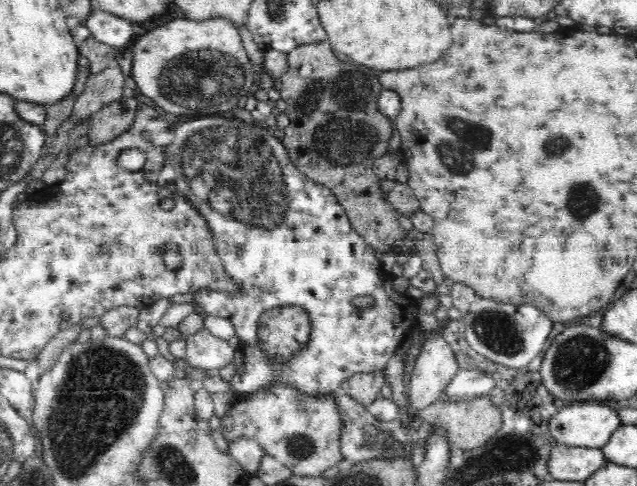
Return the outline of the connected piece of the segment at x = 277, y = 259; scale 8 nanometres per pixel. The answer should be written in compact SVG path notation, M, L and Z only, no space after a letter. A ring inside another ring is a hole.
M236 109L230 110L230 114L212 114L209 115L210 118L203 116L202 118L194 118L189 120L173 124L172 136L174 140L168 144L166 164L162 166L162 170L155 176L156 182L165 186L166 188L171 188L173 192L177 194L182 194L182 197L186 199L190 204L196 208L199 214L206 218L206 223L209 224L210 229L212 229L214 238L213 242L216 243L218 256L222 259L223 268L230 277L239 285L239 291L235 295L230 295L227 293L211 292L209 289L200 289L200 292L195 292L195 298L192 303L195 305L197 311L199 311L203 316L215 316L227 318L235 328L235 336L239 338L240 345L238 346L243 353L243 363L244 363L244 374L234 375L230 381L230 388L234 392L244 392L248 393L251 391L262 390L263 387L274 386L276 381L282 381L282 383L289 383L289 386L297 387L298 390L308 392L308 391L324 391L324 393L329 393L336 395L339 393L339 388L344 380L348 380L354 374L366 374L366 372L374 372L374 370L385 370L388 362L390 362L391 356L394 354L398 347L406 336L410 334L413 327L419 326L417 322L419 313L436 314L438 306L440 306L440 300L438 299L438 294L425 294L419 299L412 298L407 292L400 294L396 292L393 286L393 278L384 272L381 261L374 254L373 250L363 244L363 238L359 236L358 233L351 229L351 223L344 213L342 207L340 207L337 200L335 200L334 195L331 191L324 186L316 185L313 181L309 181L304 174L299 173L295 166L291 163L290 158L288 158L287 151L283 147L283 143L273 135L272 130L268 129L264 124L250 125L242 119L235 117ZM371 296L374 298L374 304L368 306L364 310L356 307L352 304L352 300L356 297ZM284 306L304 306L305 310L310 314L310 319L312 319L312 336L310 336L310 341L308 346L298 352L290 362L286 362L284 366L281 364L273 364L269 362L265 356L263 356L261 350L258 346L258 320L259 315L262 314L264 310L270 310L274 307L284 307Z

